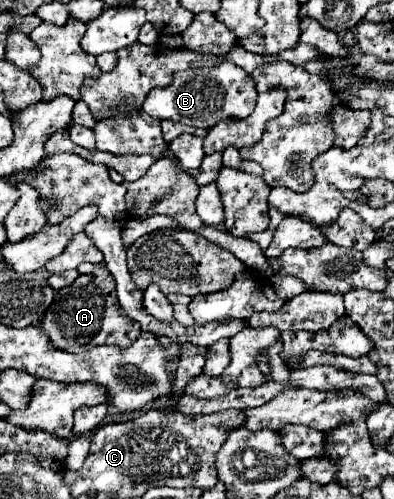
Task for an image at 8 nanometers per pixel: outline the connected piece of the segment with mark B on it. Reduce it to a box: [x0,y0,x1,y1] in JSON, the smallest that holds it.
[143,62,257,128]

